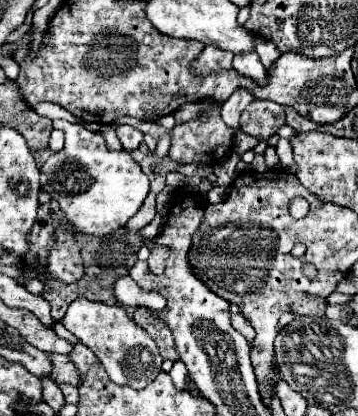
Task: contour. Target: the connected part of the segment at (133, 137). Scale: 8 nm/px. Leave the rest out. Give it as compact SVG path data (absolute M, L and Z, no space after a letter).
M119 125L115 131L117 131L117 137L119 137L119 141L123 143L123 147L127 151L137 149L141 145L141 141L143 141L143 133L133 129L133 127L129 127L129 125Z

